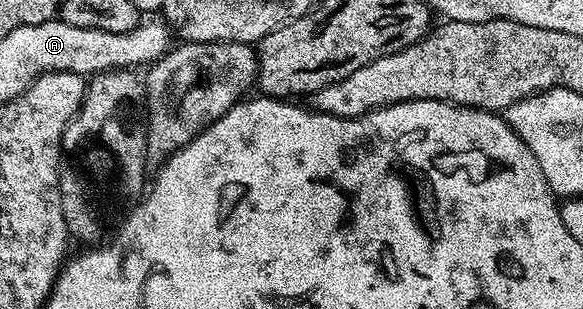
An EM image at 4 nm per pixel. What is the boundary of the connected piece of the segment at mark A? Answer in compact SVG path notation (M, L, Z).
M53 19L18 26L18 45L34 45L34 76L54 71L70 71L81 75L104 73L107 69L131 70L132 65L151 66L159 57L169 52L168 33L170 29L163 20L141 20L130 31L94 31L90 27L70 27L70 23Z

